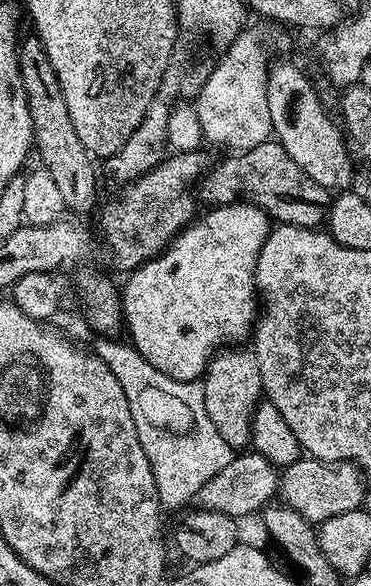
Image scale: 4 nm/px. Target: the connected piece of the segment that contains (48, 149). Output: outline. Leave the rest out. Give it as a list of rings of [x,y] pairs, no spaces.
[[[21,38],[18,43],[16,60],[20,66],[22,89],[26,89],[27,108],[30,109],[33,146],[42,163],[41,166],[50,173],[61,192],[65,208],[73,214],[88,213],[95,210],[96,175],[93,158],[88,154],[82,141],[71,124],[66,97],[62,97],[62,85],[58,85],[58,73],[54,73],[54,65],[50,65],[50,57],[46,57],[46,49],[39,39]]]

